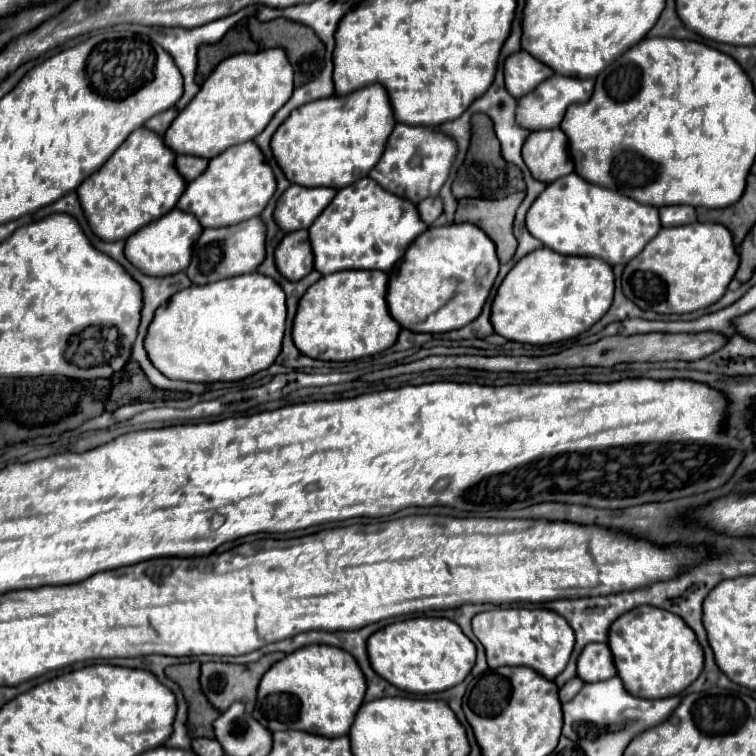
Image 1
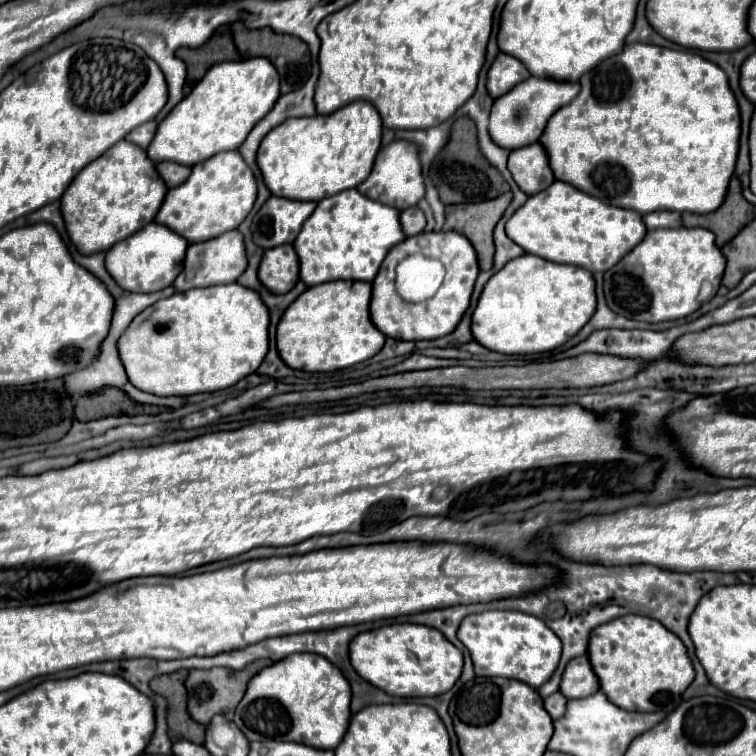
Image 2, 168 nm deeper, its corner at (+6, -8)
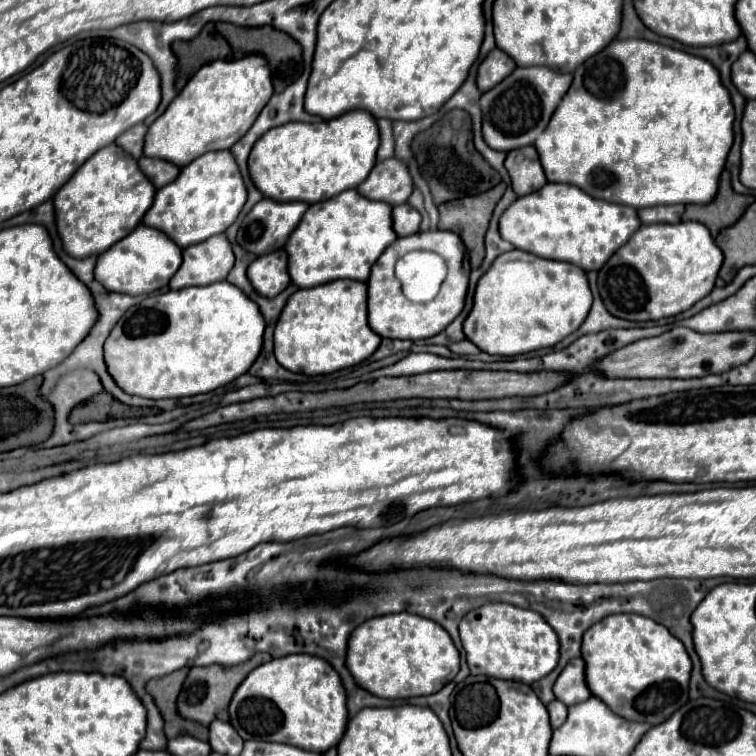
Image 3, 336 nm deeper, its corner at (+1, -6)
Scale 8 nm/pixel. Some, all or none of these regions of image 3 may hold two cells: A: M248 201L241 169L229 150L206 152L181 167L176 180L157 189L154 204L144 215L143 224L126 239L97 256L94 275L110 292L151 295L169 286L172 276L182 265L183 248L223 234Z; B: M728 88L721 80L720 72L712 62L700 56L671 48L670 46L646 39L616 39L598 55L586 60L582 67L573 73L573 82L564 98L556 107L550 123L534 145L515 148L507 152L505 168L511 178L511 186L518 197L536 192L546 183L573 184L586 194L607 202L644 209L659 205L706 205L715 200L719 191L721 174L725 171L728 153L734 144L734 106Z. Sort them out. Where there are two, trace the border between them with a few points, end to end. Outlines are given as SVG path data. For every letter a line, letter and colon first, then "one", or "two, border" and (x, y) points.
A: two, border (143, 223), (161, 229), (182, 249)
B: two, border (532, 145), (537, 149), (547, 182)

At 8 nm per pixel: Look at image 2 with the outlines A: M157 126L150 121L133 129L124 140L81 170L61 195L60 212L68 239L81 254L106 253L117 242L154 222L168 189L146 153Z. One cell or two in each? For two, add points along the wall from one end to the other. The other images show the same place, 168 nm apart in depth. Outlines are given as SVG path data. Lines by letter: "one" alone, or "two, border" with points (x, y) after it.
A: two, border (124, 139), (138, 145), (145, 151)

